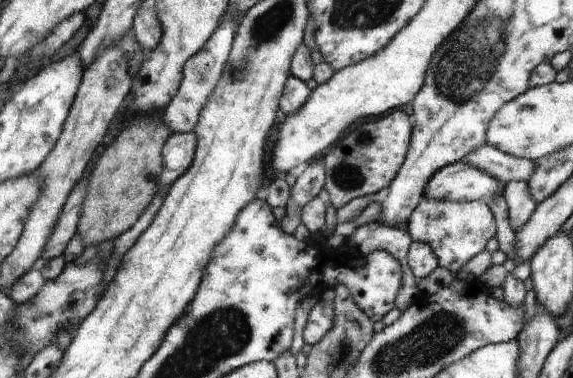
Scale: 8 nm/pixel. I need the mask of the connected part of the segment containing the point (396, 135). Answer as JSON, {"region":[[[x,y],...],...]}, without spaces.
{"region":[[[402,111],[390,112],[387,116],[371,118],[368,121],[362,121],[361,124],[354,124],[349,134],[345,136],[345,140],[339,140],[334,148],[322,157],[321,162],[326,169],[325,188],[329,194],[330,203],[336,210],[357,197],[373,195],[382,188],[388,188],[392,180],[396,178],[407,150],[409,150],[411,130],[413,127],[409,122],[409,115]]]}

